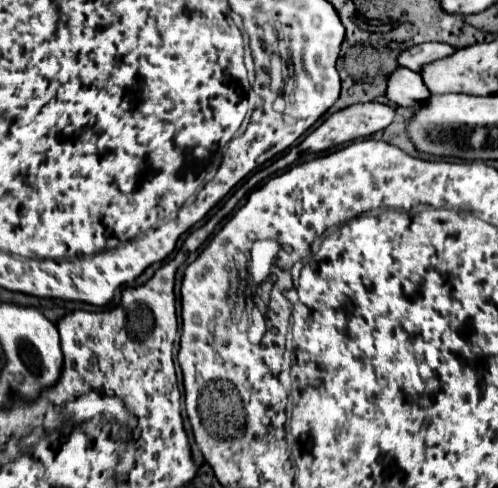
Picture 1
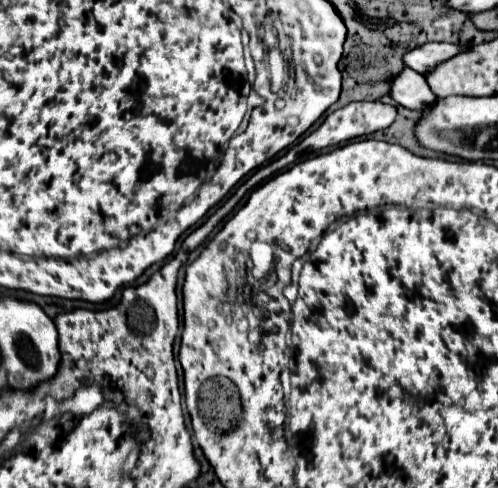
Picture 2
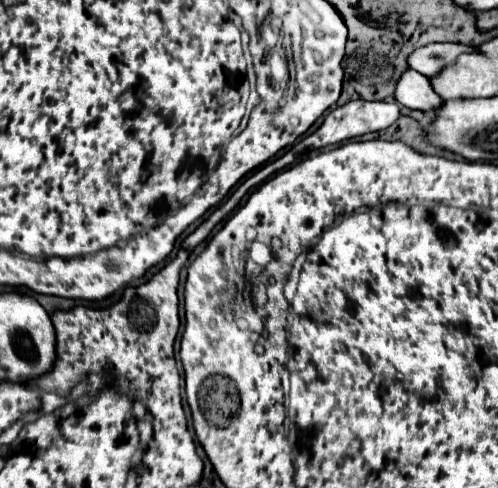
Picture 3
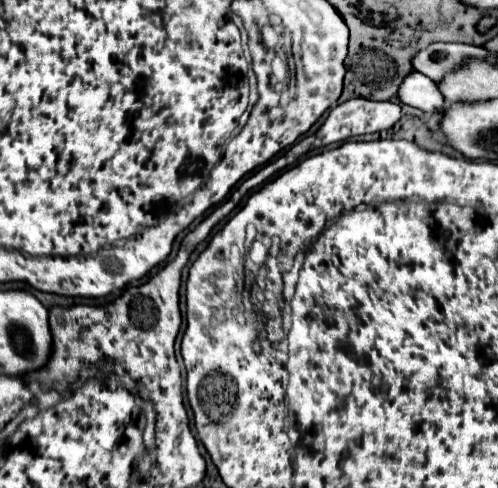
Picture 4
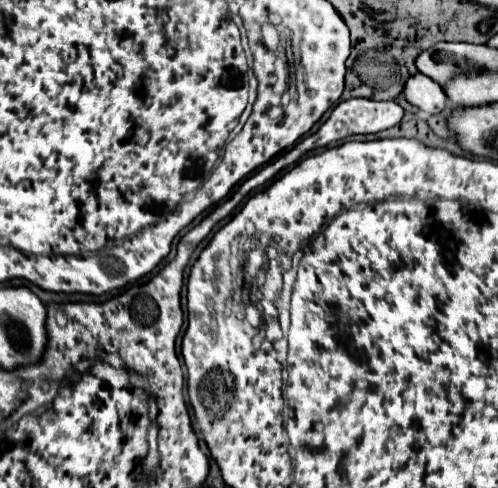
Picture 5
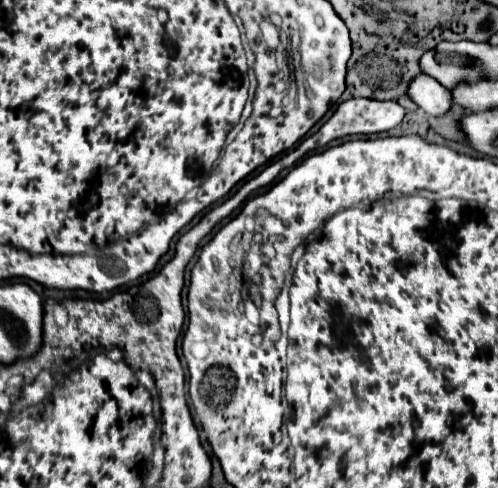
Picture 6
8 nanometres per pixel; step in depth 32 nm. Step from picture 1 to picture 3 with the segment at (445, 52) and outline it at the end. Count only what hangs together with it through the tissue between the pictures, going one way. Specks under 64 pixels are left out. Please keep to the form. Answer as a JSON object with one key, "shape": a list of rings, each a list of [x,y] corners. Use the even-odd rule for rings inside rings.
{"shape":[[[426,44],[408,56],[408,66],[424,76],[434,76],[434,72],[440,72],[444,64],[450,64],[450,60],[456,60],[464,52],[476,50],[464,44]]]}

